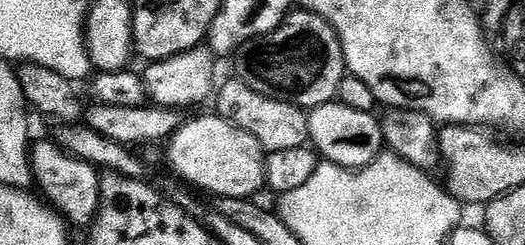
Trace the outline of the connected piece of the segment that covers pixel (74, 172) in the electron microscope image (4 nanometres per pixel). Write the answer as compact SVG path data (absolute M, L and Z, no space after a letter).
M35 141L30 147L30 173L36 186L38 182L39 188L43 190L41 193L45 201L57 210L71 227L86 228L93 223L98 214L99 190L102 183L95 167L69 154L57 141Z

